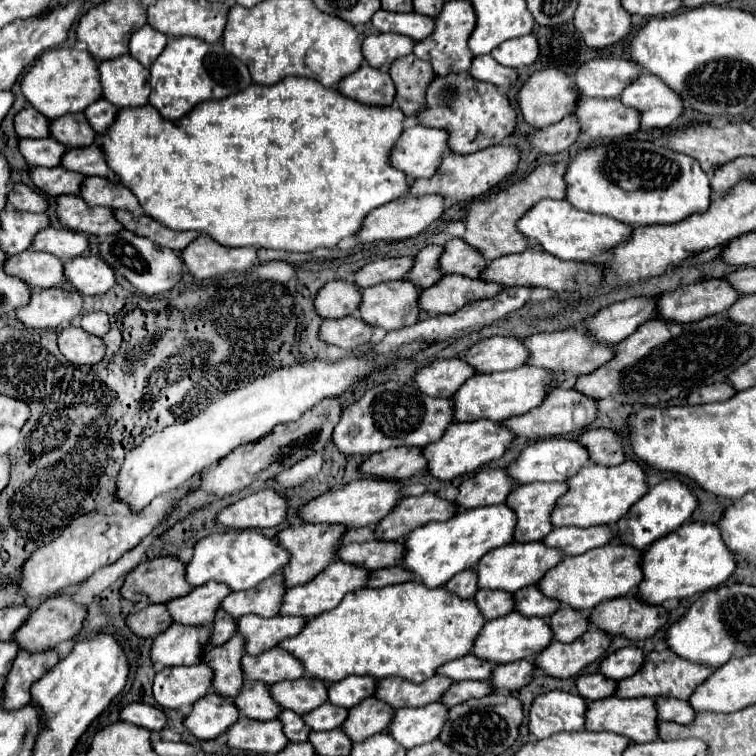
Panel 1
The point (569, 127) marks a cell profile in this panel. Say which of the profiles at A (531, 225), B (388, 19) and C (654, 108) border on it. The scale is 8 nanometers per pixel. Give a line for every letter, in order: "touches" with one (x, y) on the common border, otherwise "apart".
A: apart
B: apart
C: apart

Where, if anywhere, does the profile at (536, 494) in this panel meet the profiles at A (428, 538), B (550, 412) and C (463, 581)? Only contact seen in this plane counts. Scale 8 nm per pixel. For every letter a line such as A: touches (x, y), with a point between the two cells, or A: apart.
A: touches (516, 519)
B: apart
C: apart

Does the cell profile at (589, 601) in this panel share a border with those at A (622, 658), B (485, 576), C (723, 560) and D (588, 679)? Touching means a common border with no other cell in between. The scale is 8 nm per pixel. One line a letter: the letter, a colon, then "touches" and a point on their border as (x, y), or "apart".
A: apart
B: touches (550, 569)
C: touches (642, 571)
D: apart

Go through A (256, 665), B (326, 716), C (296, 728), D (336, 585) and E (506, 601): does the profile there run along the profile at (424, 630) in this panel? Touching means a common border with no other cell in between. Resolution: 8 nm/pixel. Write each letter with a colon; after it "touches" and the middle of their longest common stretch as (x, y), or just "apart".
A: touches (294, 656)
B: apart
C: apart
D: touches (338, 603)
E: touches (479, 609)

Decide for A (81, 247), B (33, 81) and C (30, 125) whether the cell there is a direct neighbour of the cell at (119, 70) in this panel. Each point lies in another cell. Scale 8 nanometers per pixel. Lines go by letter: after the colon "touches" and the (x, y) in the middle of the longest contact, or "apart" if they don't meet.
A: apart
B: touches (100, 80)
C: apart

